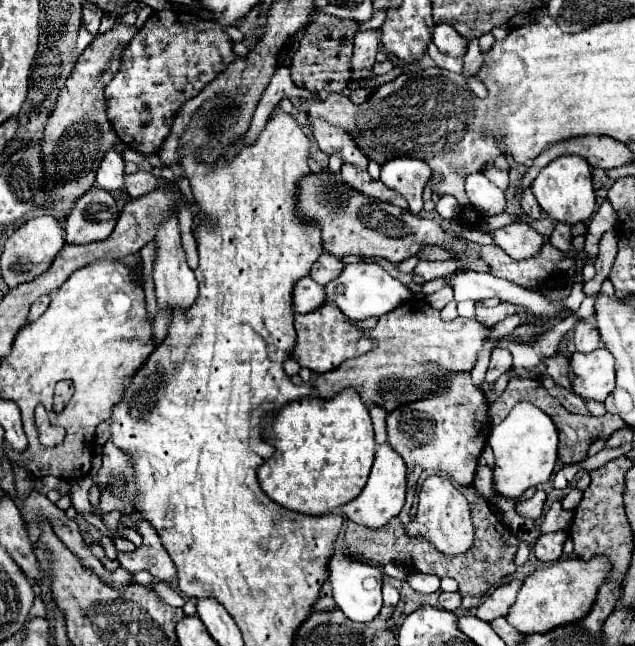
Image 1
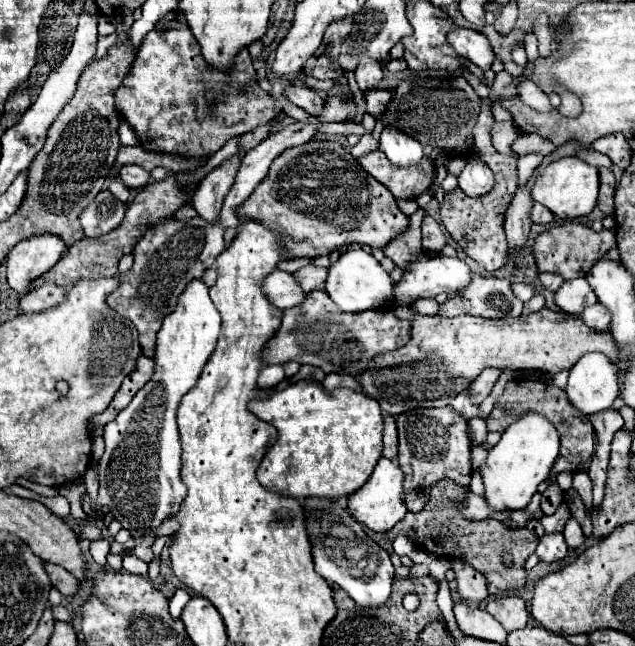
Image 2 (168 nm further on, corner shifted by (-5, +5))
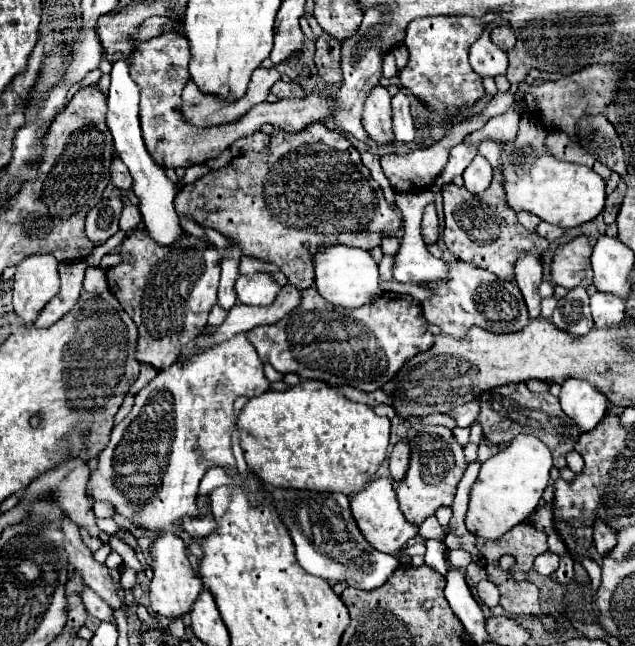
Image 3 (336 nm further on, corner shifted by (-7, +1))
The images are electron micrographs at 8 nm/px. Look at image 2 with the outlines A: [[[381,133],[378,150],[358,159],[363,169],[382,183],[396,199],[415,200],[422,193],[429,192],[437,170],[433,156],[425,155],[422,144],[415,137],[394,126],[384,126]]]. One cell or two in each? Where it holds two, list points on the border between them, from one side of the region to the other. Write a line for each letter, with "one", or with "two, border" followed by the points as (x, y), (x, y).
A: two, border (378, 148), (392, 163), (399, 167), (417, 164), (425, 155)

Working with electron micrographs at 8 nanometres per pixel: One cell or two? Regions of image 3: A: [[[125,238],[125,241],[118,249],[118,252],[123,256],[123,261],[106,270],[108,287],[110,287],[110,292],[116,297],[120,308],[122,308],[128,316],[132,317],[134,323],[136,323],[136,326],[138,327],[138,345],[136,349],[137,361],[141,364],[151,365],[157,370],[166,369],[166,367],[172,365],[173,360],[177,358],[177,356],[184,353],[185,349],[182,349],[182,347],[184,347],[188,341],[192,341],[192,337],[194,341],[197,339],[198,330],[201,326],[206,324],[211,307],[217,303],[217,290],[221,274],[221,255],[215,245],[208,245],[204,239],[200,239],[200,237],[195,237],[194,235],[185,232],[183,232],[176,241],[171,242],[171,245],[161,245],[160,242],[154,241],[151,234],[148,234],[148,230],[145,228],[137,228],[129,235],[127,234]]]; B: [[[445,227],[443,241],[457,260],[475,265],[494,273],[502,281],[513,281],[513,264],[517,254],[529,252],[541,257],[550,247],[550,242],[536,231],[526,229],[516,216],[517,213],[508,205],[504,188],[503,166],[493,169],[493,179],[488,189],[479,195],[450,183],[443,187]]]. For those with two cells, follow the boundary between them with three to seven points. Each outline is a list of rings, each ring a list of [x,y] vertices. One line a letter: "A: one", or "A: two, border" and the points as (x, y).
A: one
B: one

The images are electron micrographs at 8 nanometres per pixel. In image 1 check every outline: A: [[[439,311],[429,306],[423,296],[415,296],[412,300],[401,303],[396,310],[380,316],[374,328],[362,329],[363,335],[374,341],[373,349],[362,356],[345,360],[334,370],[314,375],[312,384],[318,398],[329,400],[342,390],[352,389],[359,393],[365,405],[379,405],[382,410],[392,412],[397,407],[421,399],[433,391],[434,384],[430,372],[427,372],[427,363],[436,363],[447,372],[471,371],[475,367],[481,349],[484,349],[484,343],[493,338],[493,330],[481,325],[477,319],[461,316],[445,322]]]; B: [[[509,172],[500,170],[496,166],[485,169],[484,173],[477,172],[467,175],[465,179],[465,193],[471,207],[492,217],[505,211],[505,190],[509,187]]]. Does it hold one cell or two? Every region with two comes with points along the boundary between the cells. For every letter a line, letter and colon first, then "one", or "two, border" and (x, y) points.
A: one
B: two, border (484, 173), (492, 183), (504, 191)

